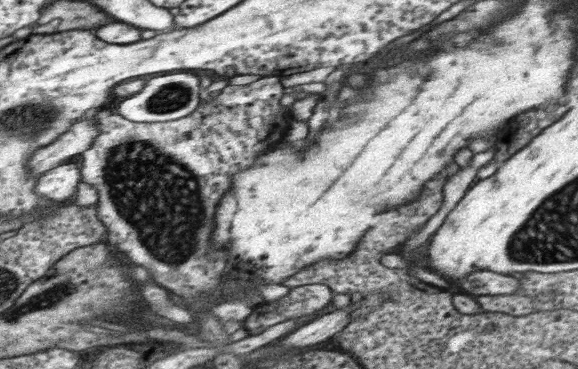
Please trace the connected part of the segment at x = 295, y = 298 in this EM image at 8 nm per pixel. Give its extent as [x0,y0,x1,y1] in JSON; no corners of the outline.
[242,284,330,336]

